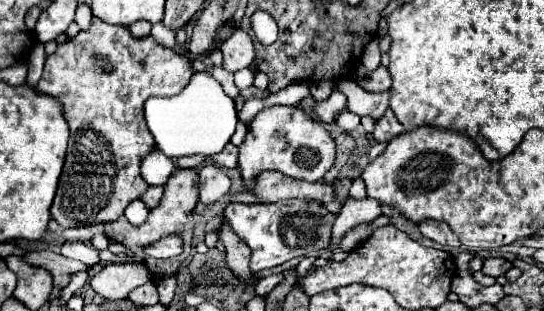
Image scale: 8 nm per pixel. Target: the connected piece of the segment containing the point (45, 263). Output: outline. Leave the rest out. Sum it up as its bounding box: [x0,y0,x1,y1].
[22,250,90,288]

